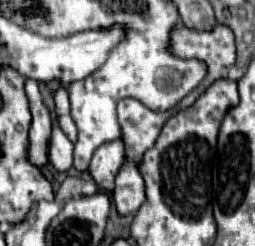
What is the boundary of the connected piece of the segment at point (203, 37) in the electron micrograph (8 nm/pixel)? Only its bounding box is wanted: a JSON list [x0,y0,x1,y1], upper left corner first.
[171,24,235,106]

